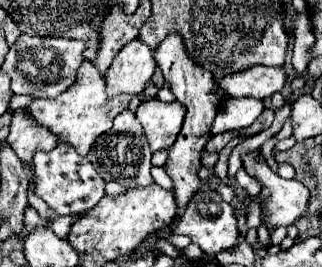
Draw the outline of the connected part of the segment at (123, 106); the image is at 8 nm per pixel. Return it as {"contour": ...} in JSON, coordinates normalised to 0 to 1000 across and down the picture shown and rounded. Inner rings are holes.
{"contour":[[[264,225],[239,270],[239,300],[220,330],[189,345],[165,375],[102,375],[84,412],[127,464],[183,509],[183,524],[220,539],[252,584],[270,584],[283,539],[351,472],[351,442],[401,404],[419,352],[370,352],[339,367],[326,352],[326,292],[307,277],[289,232]]]}

